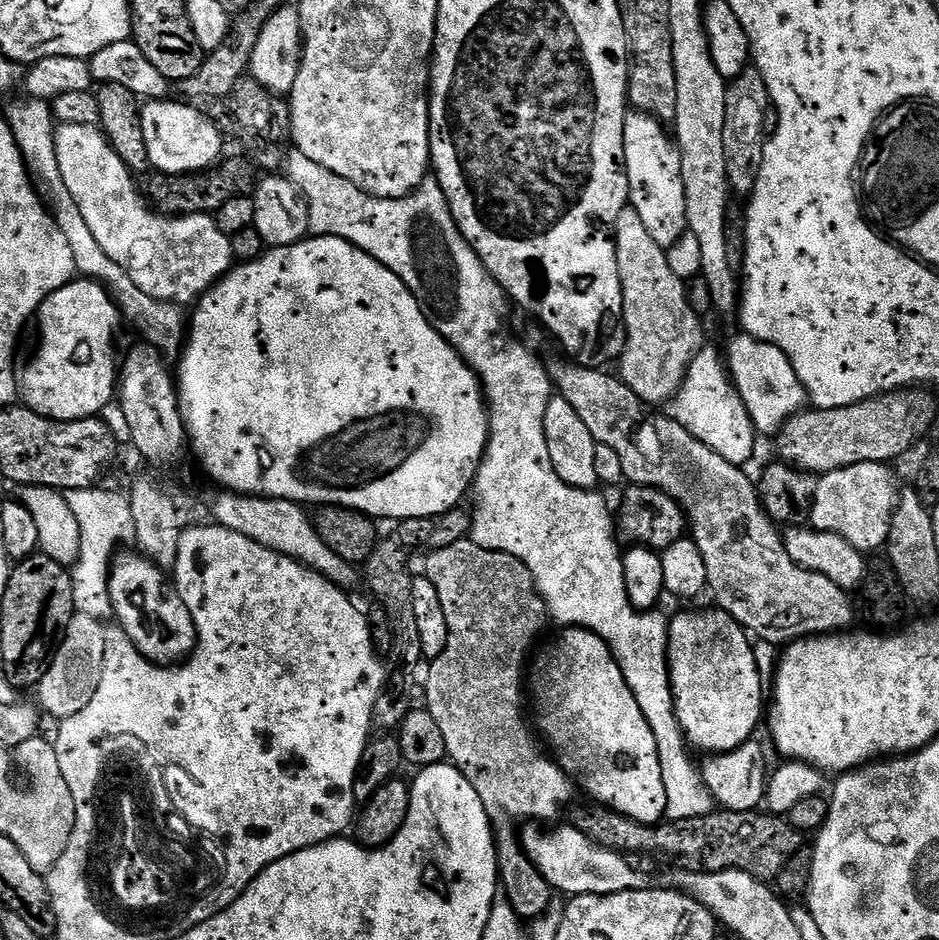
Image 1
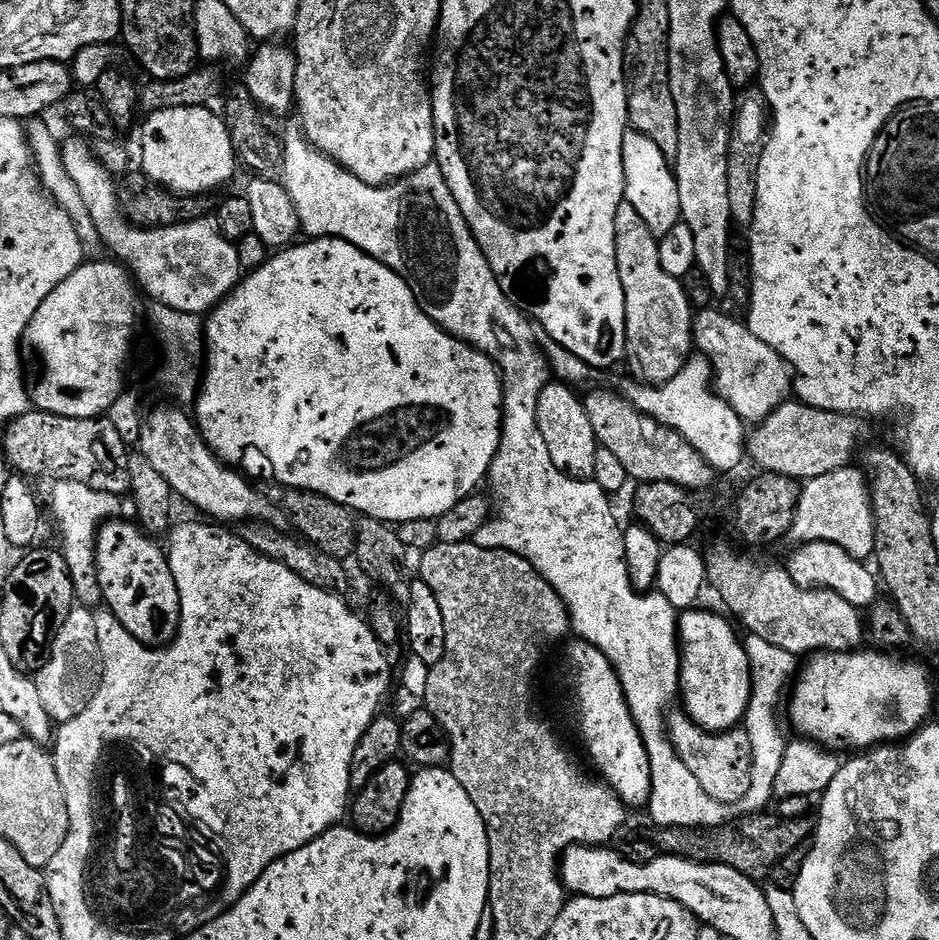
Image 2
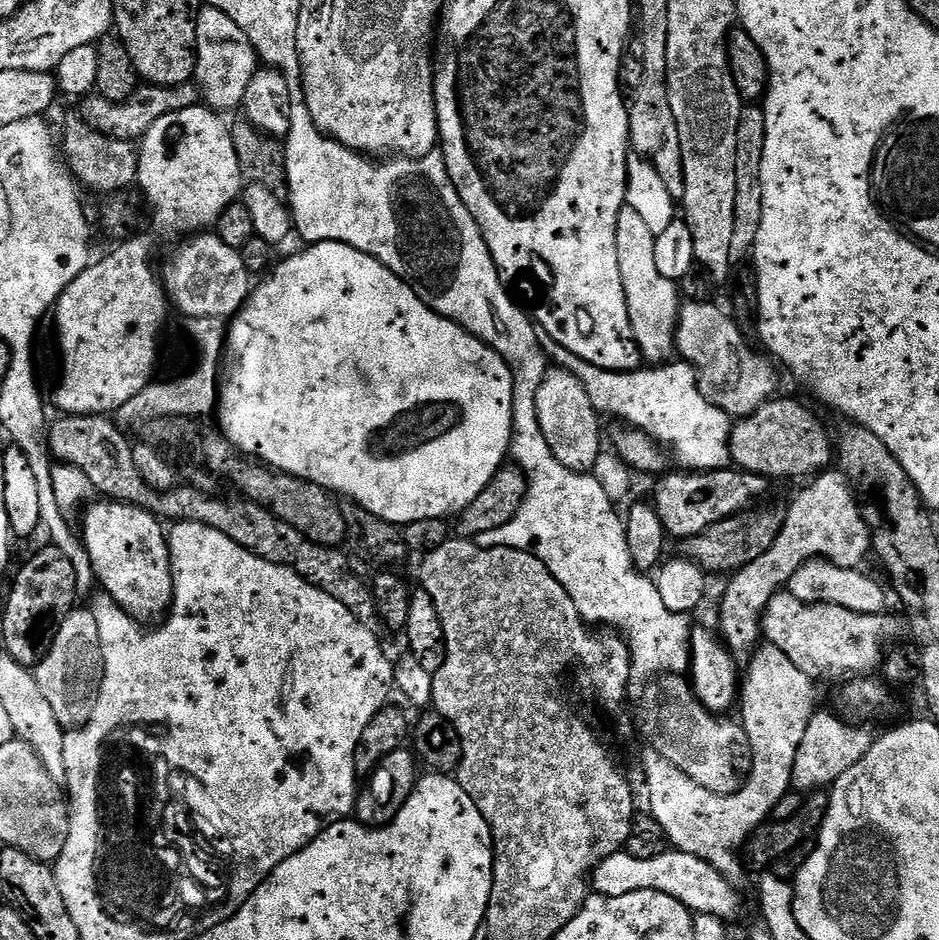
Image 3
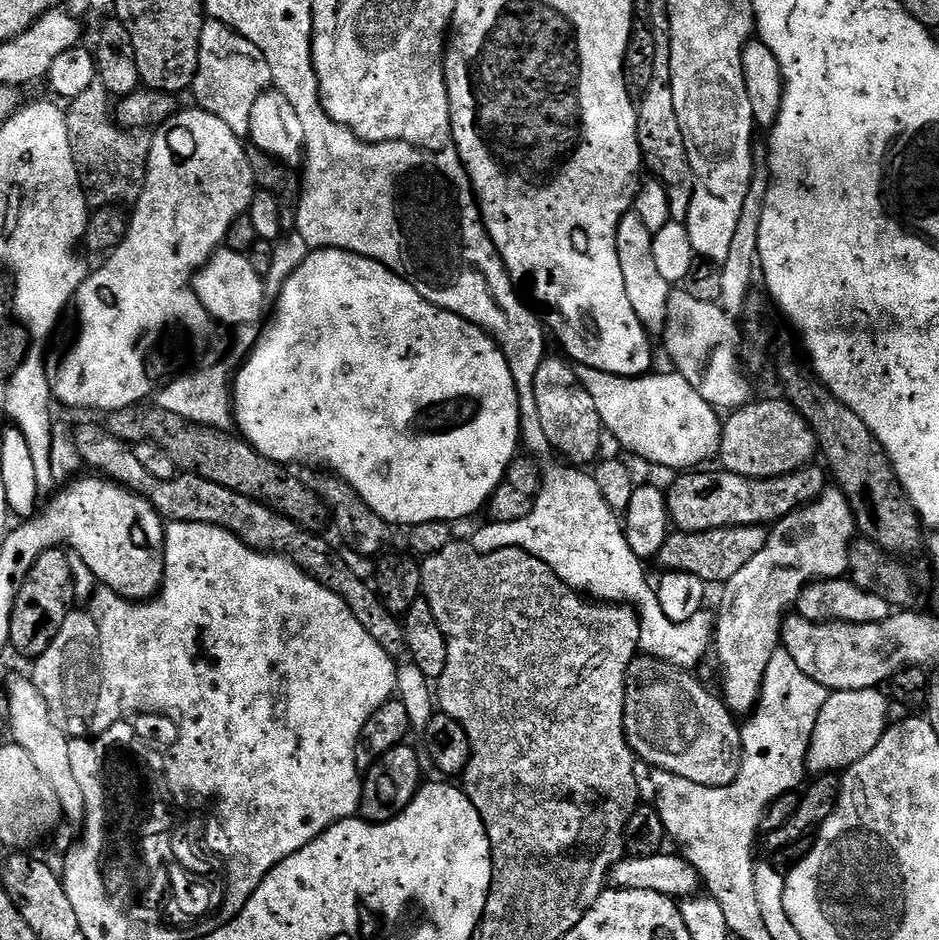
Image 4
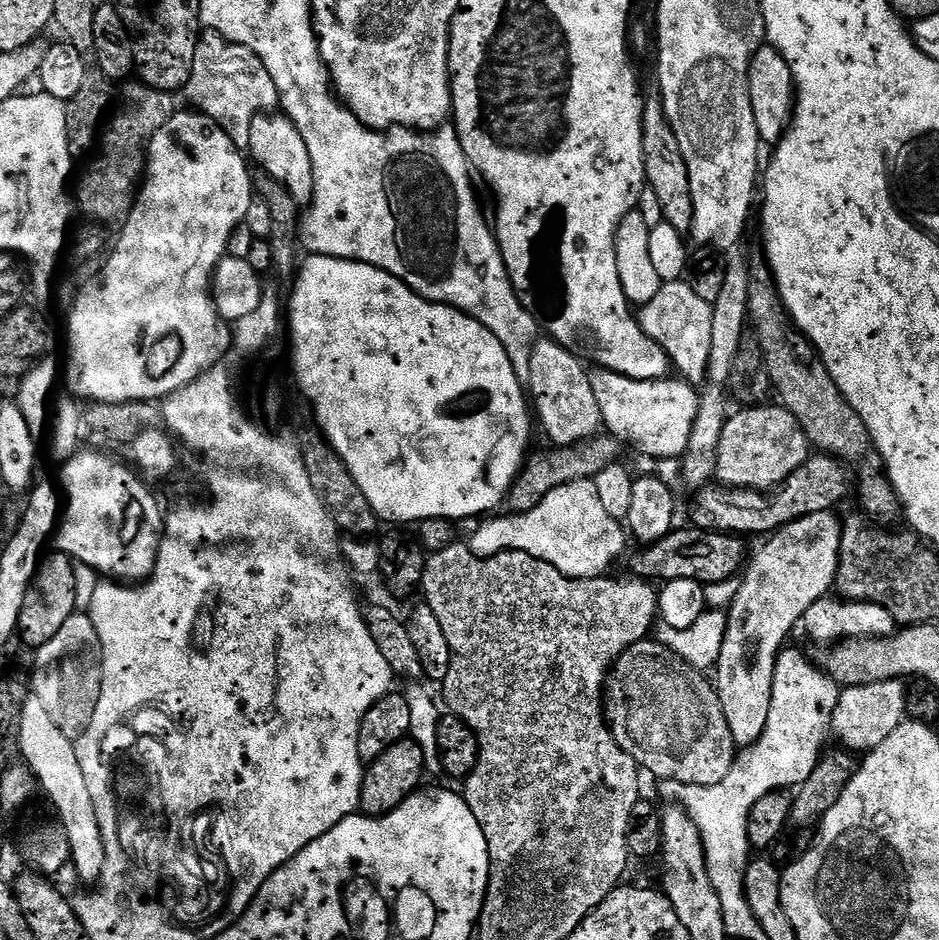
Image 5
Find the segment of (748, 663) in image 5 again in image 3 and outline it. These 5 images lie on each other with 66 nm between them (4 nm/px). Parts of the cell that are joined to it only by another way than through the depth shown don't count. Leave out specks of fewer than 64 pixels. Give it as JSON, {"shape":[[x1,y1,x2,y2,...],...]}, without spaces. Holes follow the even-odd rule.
{"shape":[[825,470,808,483,812,482,793,498,788,512,783,513,784,525,778,538,774,538,774,546,729,579,732,581,720,600,718,632,737,657,748,658,756,651,762,640,764,611,777,592,791,585,792,575,801,571,805,567,803,564,821,560,838,568,859,569,860,563,870,556,872,531,868,529,860,512,860,501,844,473]]}

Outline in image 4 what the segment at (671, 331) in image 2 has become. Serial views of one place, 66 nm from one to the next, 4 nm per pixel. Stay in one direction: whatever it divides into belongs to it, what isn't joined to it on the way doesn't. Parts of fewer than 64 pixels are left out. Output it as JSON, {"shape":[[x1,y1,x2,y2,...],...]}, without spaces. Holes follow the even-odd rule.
{"shape":[[636,211,625,212,616,231,616,249,618,262,622,266,622,278,626,282,626,294,630,298,630,306,634,306,634,314,644,323,649,333,663,333,664,324,668,320,670,303,670,283,662,278,661,272,654,262,654,233,642,222]]}

